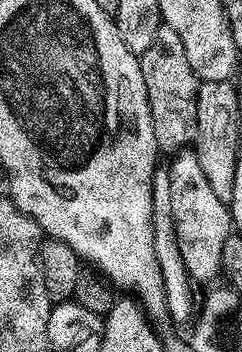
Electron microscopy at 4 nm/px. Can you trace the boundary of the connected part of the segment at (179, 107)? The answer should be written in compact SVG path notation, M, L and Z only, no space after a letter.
M162 23L153 42L149 42L149 50L138 53L138 58L159 151L163 154L184 151L194 145L197 134L197 94L201 81L193 74L193 66L189 66L181 37L168 24Z

